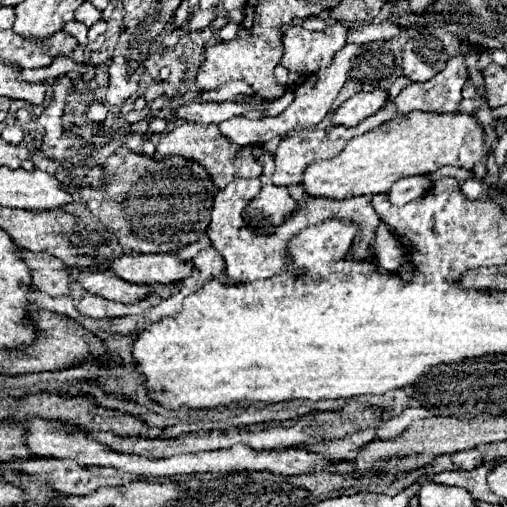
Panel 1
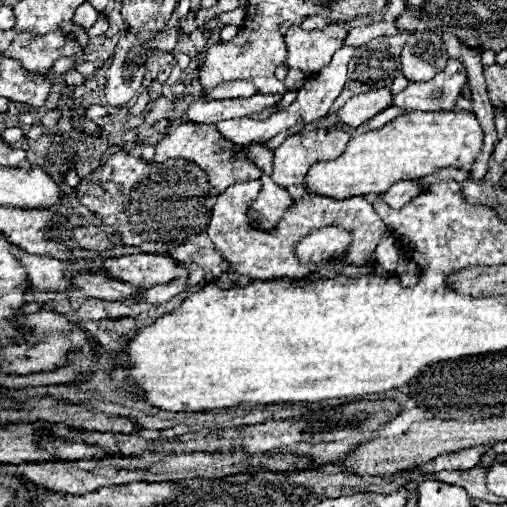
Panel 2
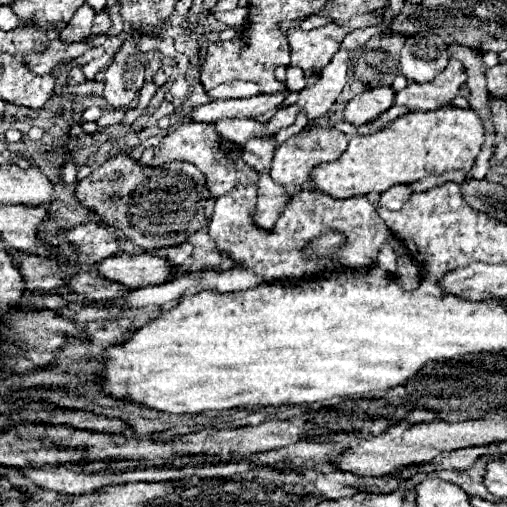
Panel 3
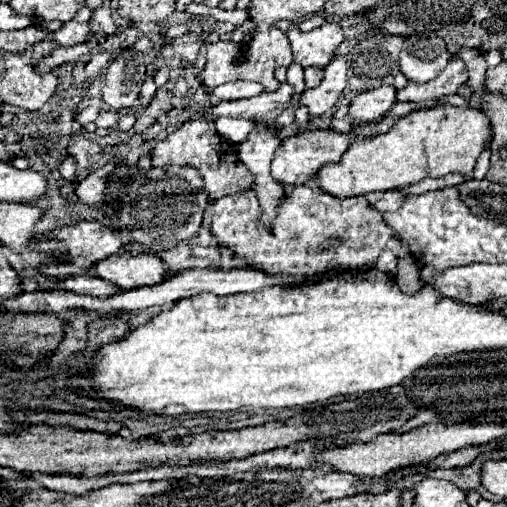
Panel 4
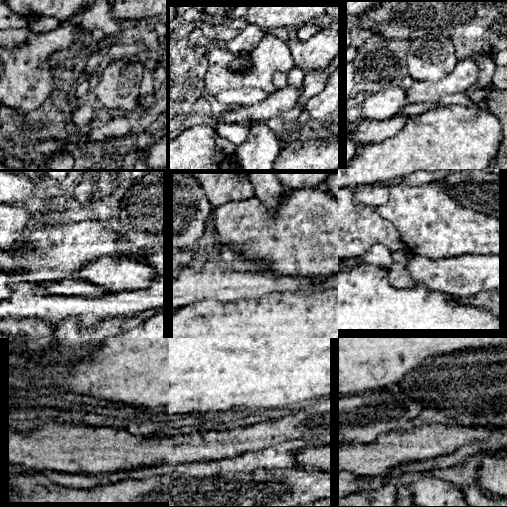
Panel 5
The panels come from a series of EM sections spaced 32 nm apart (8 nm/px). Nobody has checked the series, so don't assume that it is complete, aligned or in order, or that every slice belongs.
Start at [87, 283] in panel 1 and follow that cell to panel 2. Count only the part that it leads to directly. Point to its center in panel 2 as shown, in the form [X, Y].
[97, 285]

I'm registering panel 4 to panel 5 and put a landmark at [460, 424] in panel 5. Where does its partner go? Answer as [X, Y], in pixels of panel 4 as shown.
[460, 425]

